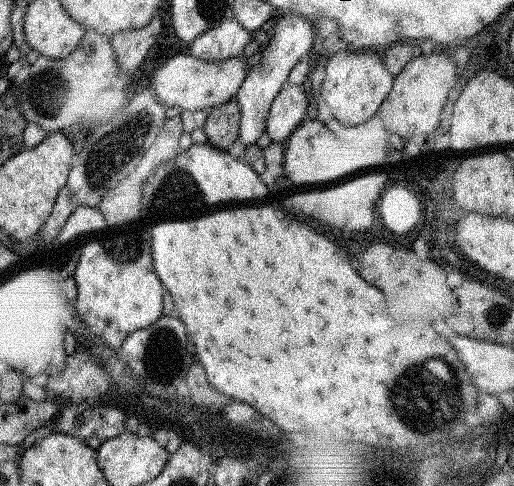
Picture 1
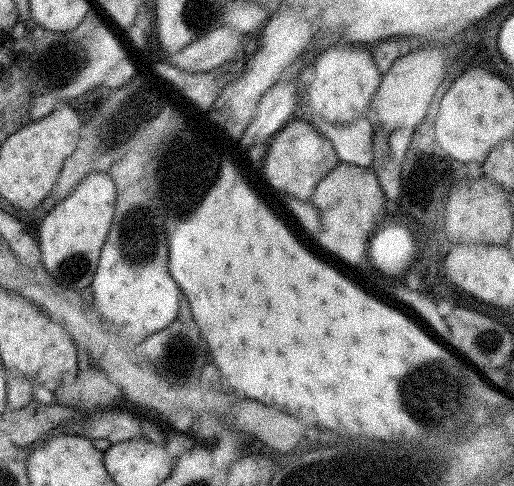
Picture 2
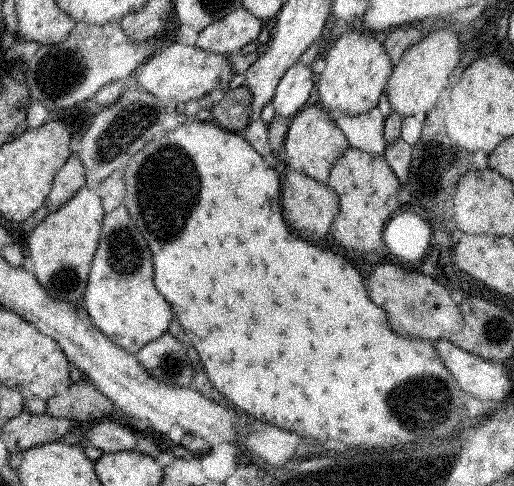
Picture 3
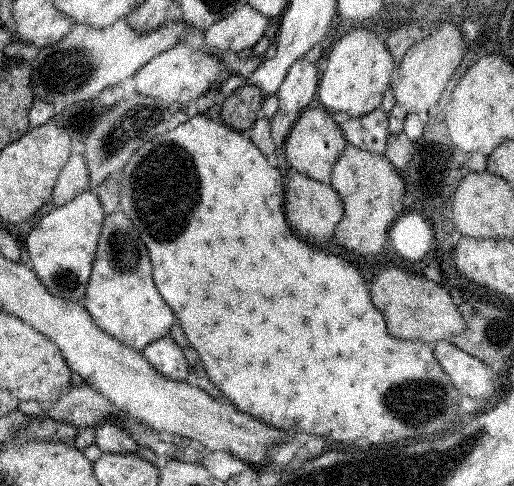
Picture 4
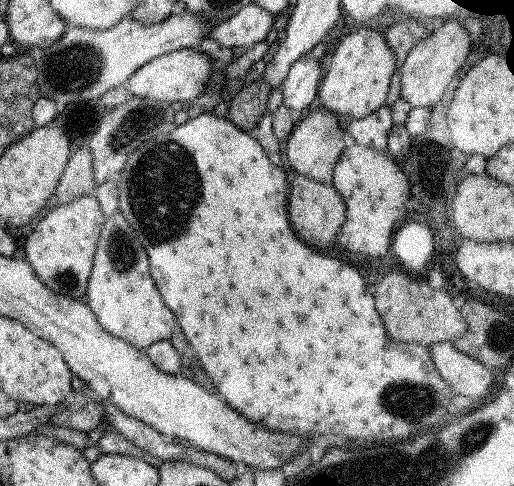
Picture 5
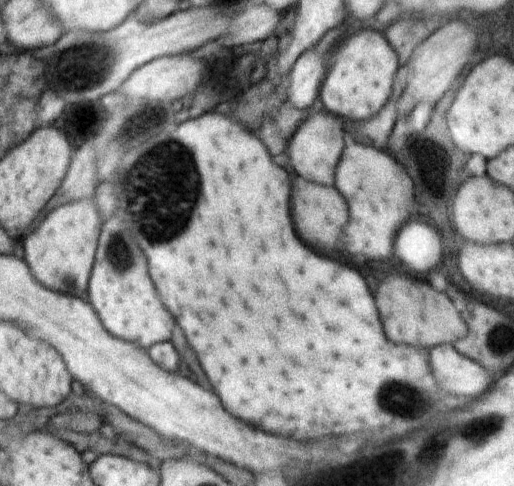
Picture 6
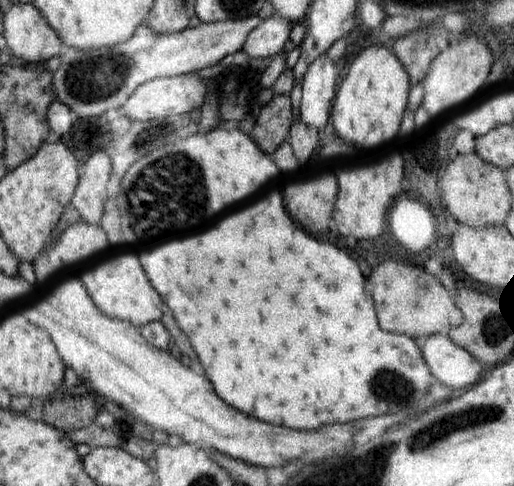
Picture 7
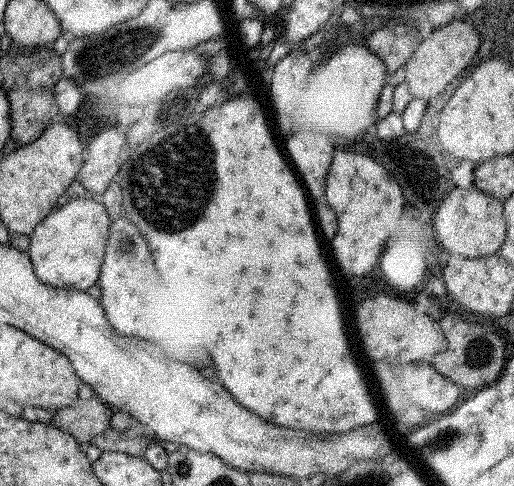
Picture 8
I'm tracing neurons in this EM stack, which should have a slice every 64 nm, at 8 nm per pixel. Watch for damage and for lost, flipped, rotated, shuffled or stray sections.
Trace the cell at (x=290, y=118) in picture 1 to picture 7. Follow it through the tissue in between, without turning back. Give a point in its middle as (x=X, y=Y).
(x=319, y=88)

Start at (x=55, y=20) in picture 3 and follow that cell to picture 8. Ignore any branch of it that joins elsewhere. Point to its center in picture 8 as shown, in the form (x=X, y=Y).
(x=31, y=25)

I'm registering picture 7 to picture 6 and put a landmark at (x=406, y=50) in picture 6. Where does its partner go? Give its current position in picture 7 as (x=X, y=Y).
(x=415, y=68)

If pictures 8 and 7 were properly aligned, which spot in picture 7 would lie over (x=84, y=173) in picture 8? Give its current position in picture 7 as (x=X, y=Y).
(x=80, y=197)

